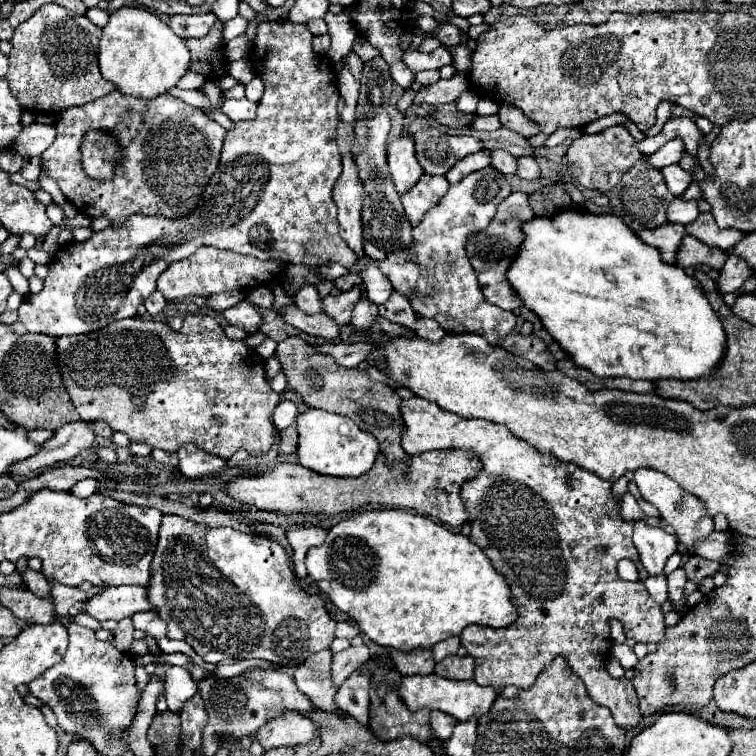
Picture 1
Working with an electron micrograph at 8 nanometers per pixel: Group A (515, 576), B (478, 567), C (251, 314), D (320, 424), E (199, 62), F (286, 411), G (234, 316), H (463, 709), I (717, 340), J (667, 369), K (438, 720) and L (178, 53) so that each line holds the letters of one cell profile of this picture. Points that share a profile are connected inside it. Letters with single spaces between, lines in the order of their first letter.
A
B
C G
D
E
F
H
I J
K
L

